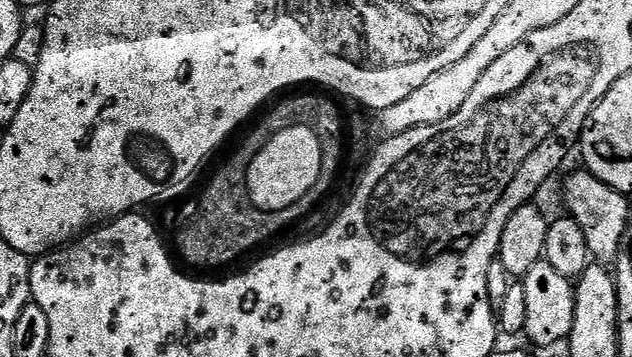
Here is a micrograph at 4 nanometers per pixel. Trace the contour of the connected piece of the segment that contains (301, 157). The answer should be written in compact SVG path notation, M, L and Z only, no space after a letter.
M295 126L275 134L249 167L249 197L264 212L278 212L306 196L315 186L321 173L319 138L309 128Z

